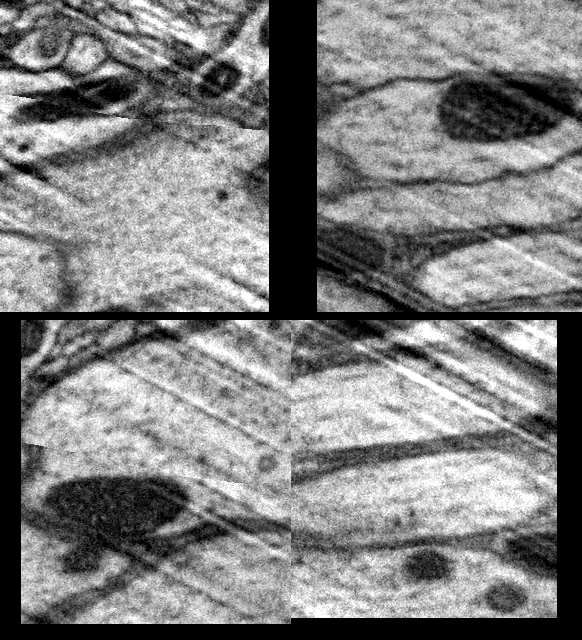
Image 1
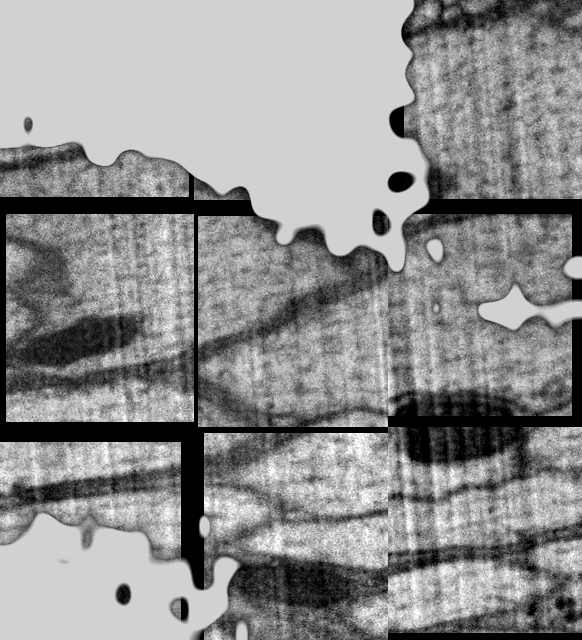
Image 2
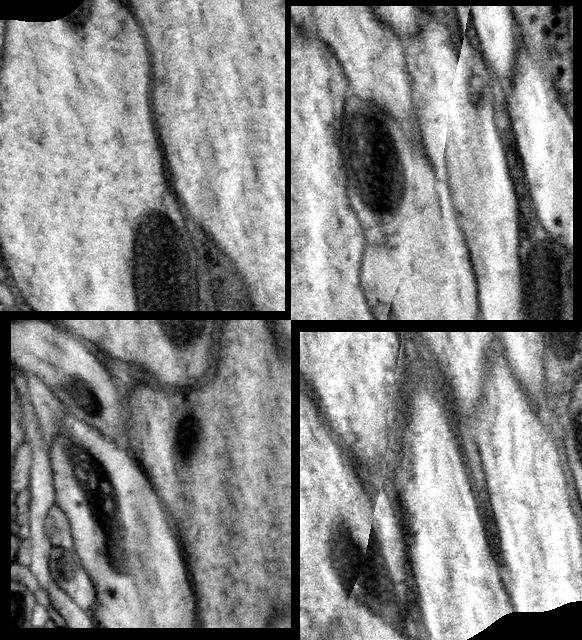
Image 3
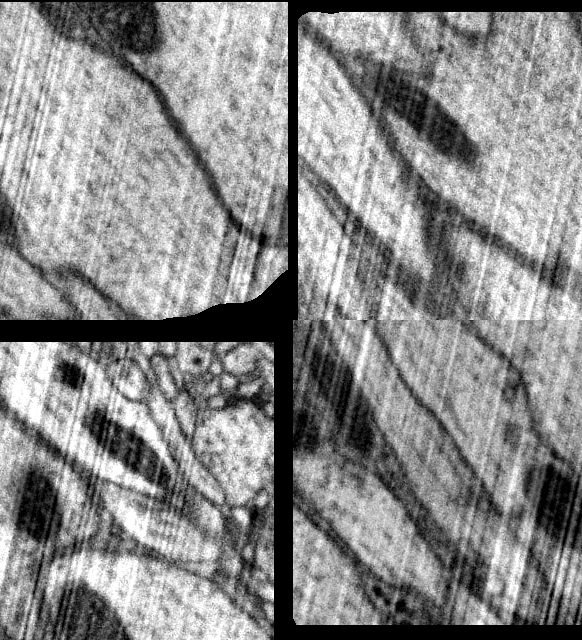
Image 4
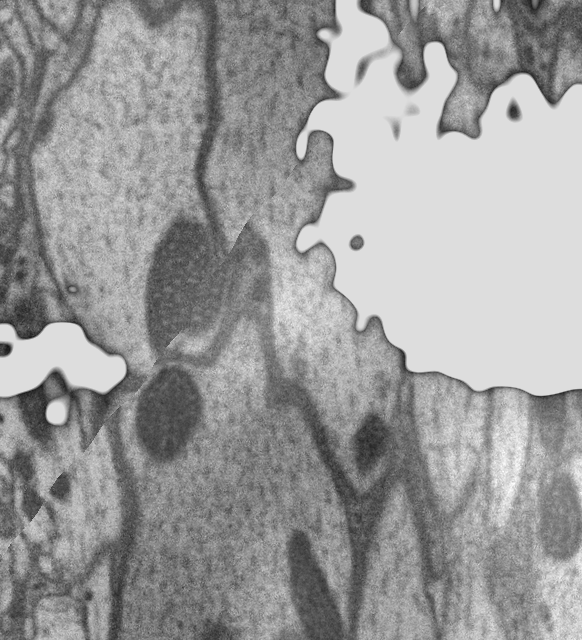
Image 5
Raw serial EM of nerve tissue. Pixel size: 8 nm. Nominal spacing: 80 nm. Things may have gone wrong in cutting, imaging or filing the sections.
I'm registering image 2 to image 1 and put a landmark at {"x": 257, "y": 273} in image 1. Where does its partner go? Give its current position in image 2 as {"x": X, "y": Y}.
{"x": 269, "y": 282}

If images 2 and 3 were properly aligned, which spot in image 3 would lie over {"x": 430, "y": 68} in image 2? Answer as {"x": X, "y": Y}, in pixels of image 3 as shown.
{"x": 28, "y": 233}

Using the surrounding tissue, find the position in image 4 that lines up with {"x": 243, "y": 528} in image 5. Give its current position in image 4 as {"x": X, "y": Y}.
{"x": 507, "y": 117}

